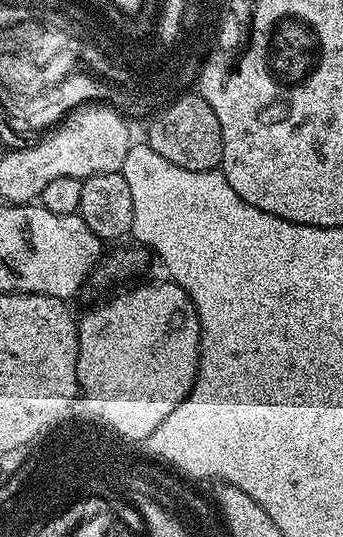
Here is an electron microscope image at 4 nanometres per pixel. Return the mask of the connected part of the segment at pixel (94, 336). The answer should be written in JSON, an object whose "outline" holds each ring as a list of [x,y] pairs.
{"outline":[[[165,282],[166,284],[142,284],[134,288],[130,293],[122,292],[119,296],[111,298],[107,304],[86,312],[77,321],[78,326],[78,386],[80,394],[86,400],[88,406],[92,406],[92,414],[106,417],[110,425],[110,432],[115,437],[127,440],[149,441],[152,430],[180,406],[180,402],[186,400],[186,395],[194,389],[194,379],[198,376],[198,347],[200,346],[200,322],[194,309],[194,303],[188,298],[188,294],[179,284]]]}

